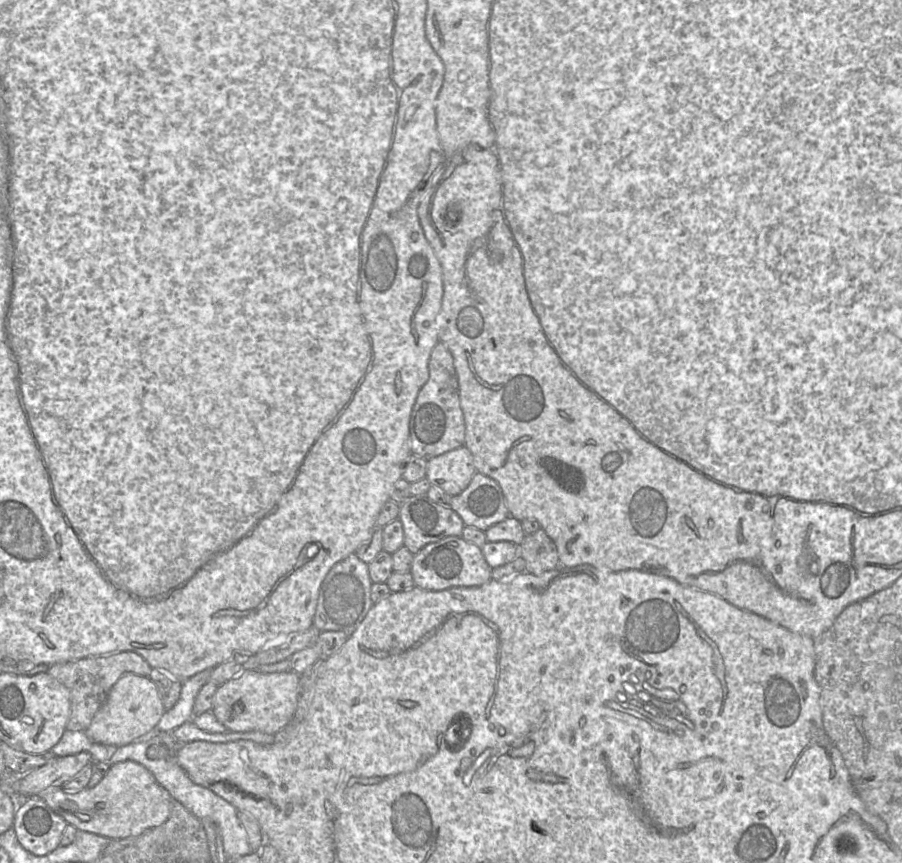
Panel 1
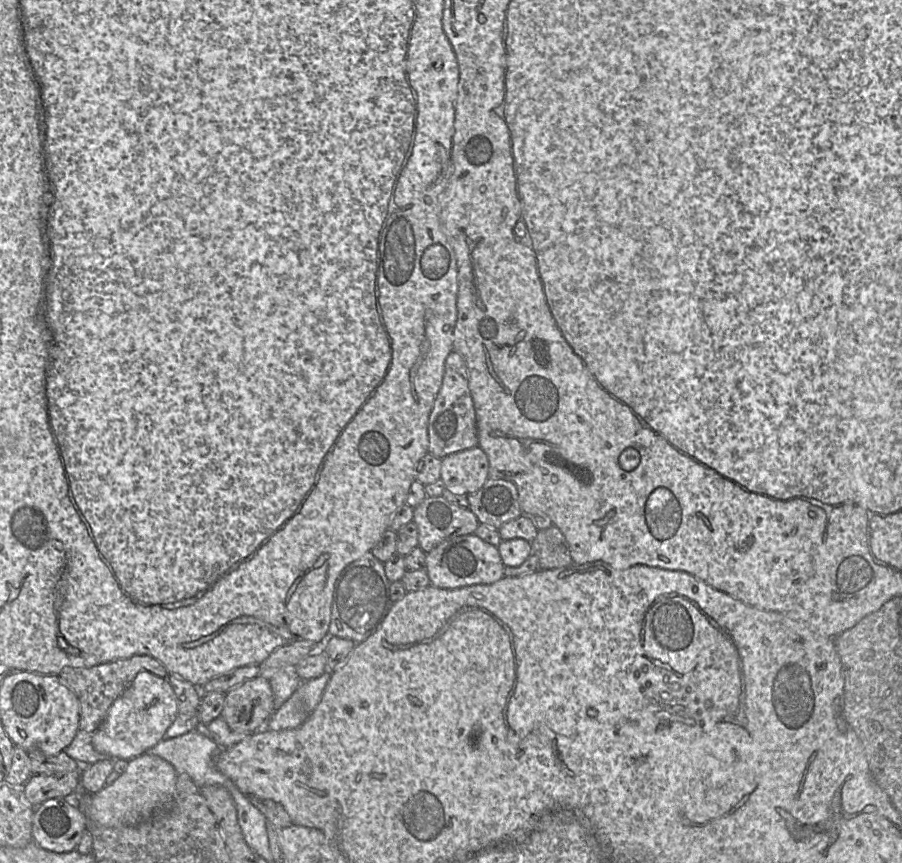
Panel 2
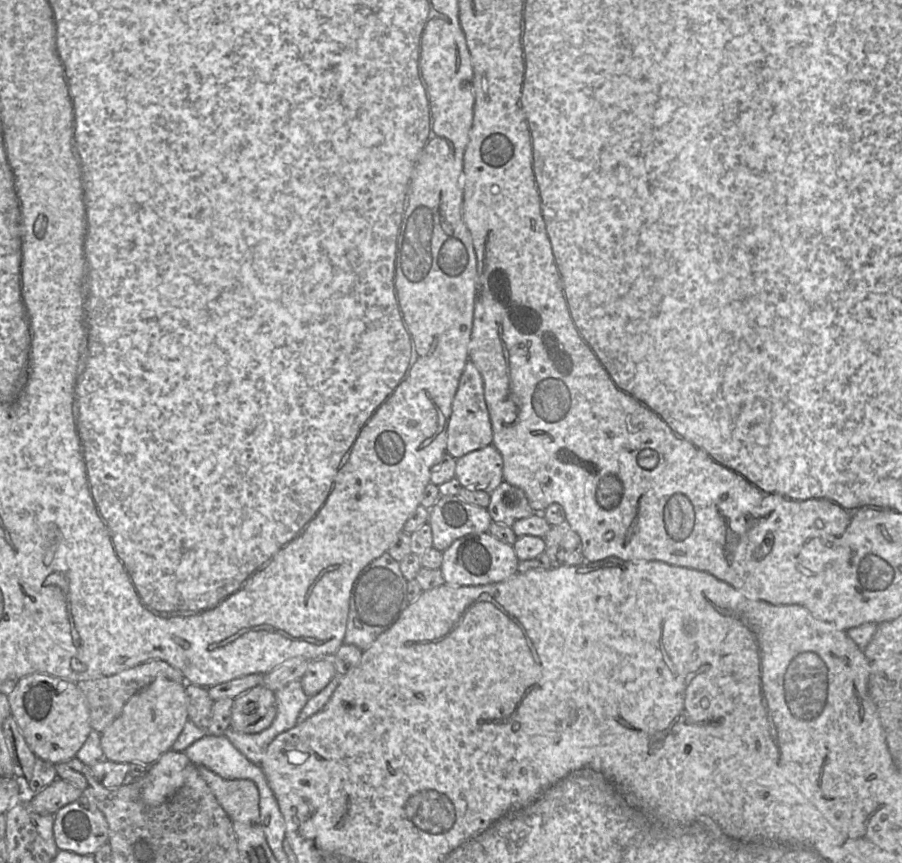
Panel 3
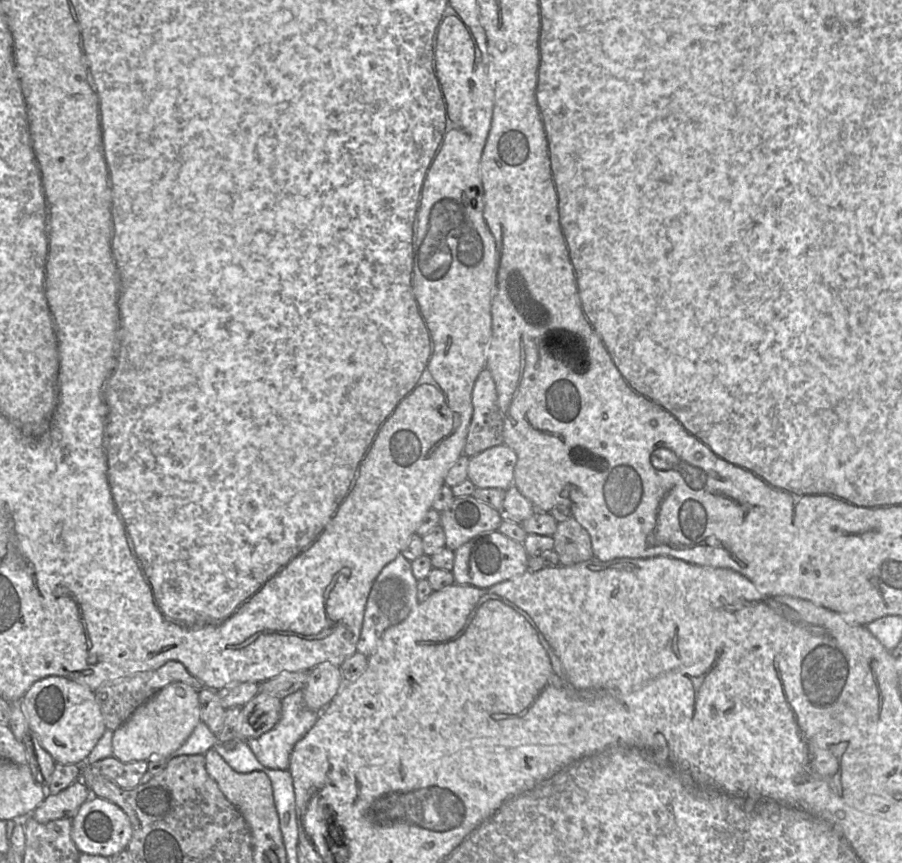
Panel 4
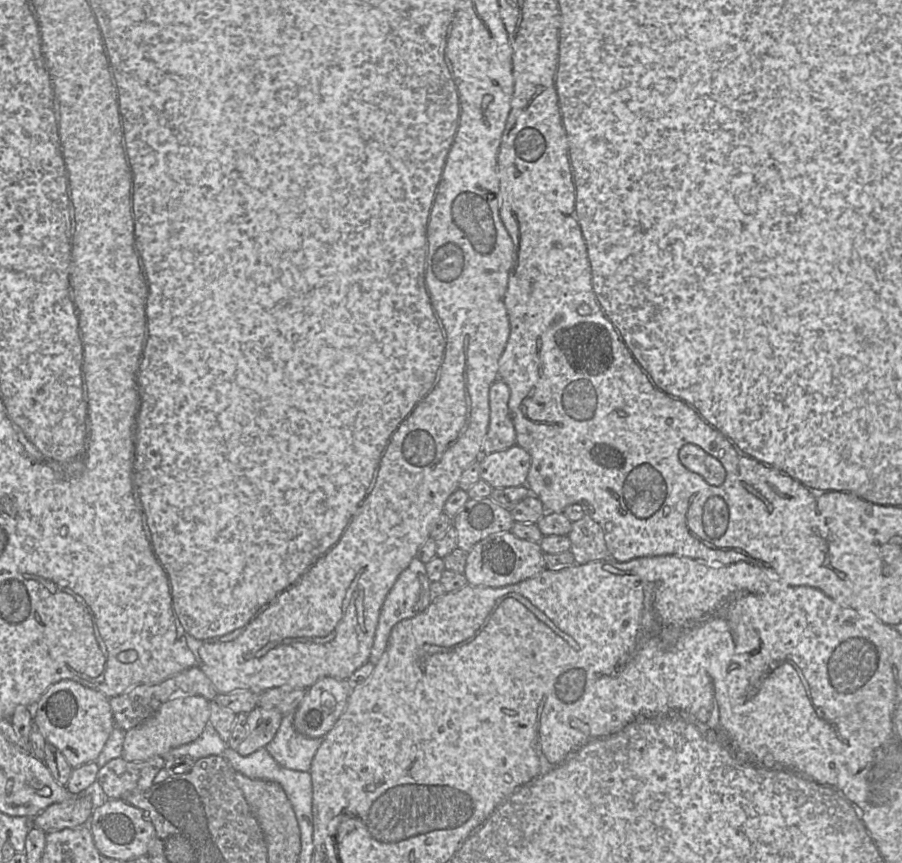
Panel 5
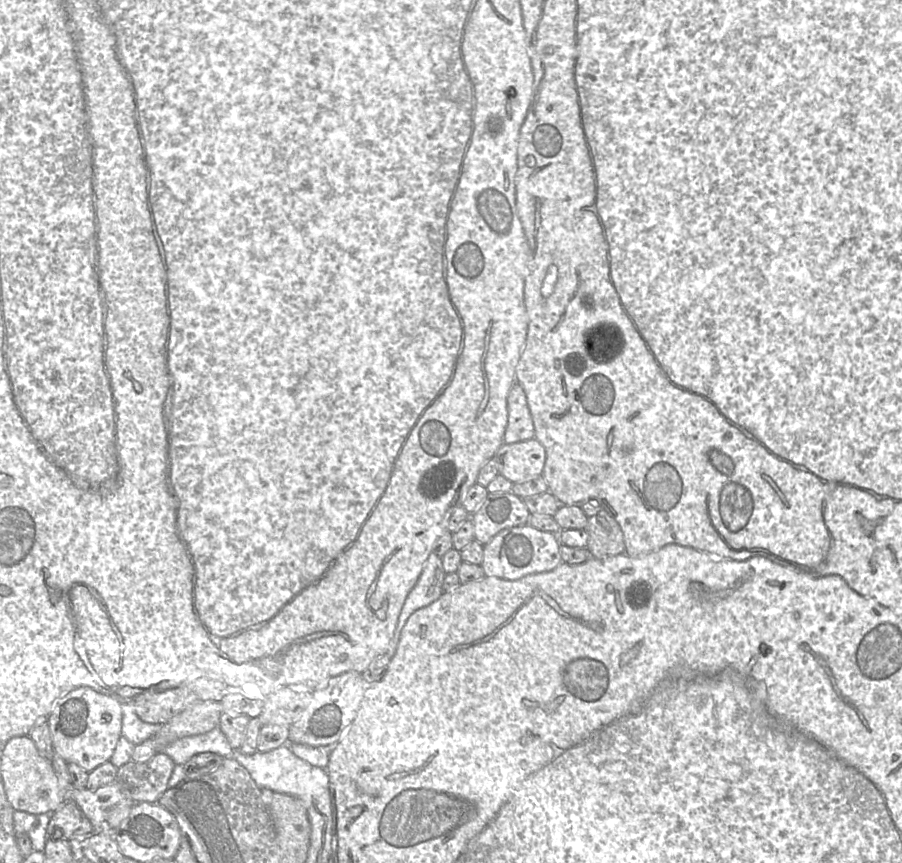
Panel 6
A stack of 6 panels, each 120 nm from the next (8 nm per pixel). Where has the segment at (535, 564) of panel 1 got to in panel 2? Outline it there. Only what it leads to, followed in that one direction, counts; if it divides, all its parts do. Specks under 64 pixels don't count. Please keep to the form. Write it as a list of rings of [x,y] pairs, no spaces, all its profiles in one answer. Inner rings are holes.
[[[556,526],[538,530],[538,534],[531,542],[531,547],[531,555],[538,559],[539,570],[553,570],[572,564],[567,541]]]

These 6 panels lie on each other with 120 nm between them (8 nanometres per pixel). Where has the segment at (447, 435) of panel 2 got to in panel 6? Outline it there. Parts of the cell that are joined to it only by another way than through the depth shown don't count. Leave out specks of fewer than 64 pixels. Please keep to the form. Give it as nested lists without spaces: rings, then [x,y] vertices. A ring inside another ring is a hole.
[[[514,384],[507,397],[508,421],[504,444],[522,442],[534,438],[535,430],[527,397],[519,384]]]

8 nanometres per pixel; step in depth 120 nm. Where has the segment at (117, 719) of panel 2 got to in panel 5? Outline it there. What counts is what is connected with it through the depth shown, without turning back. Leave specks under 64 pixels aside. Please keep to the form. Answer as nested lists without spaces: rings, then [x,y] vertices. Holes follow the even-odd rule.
[[[177,695],[147,720],[125,732],[122,758],[129,762],[143,762],[195,740],[209,724],[210,701],[200,695]]]

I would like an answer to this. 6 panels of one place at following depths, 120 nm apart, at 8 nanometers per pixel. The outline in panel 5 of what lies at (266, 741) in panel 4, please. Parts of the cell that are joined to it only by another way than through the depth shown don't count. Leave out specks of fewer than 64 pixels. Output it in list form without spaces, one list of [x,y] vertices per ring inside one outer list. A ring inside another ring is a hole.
[[[283,715],[276,735],[265,748],[281,766],[309,771],[322,740],[302,735],[295,729],[294,715]]]

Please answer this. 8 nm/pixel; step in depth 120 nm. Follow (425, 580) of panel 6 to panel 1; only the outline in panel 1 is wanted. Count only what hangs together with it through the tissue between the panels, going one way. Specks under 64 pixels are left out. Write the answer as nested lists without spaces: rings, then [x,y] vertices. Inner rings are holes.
[[[351,554],[336,563],[325,576],[319,592],[313,625],[320,631],[344,631],[348,636],[359,626],[367,611],[374,604],[371,600],[372,581],[368,572],[368,564]]]

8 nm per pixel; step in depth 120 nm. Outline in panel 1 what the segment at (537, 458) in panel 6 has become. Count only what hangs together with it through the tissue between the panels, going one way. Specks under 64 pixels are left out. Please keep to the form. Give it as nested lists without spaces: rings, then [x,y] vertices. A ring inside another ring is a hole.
[[[465,446],[427,460],[426,479],[450,496],[463,492],[476,473],[471,452]]]

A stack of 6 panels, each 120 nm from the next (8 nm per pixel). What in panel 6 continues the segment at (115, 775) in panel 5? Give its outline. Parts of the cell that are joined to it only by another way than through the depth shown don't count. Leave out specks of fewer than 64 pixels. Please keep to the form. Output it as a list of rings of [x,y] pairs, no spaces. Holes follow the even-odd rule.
[[[163,750],[145,762],[129,761],[118,768],[117,780],[134,802],[157,803],[169,787],[176,763]]]

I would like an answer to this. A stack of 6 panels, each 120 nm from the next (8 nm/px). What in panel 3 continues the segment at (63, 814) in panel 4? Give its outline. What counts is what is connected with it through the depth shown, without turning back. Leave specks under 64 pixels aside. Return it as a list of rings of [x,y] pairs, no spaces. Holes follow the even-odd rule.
[[[61,778],[26,801],[28,808],[40,815],[54,815],[64,806],[79,800],[81,790],[74,784]]]

